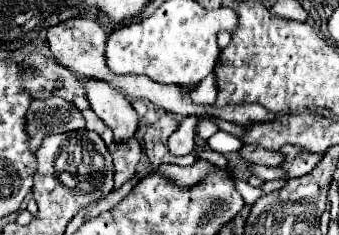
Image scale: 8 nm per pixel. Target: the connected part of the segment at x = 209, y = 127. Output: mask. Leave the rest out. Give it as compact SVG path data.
M201 120L201 122L197 122L195 134L197 134L199 138L203 138L203 140L209 140L217 130L219 130L219 128L217 128L213 122L209 122L209 120Z

